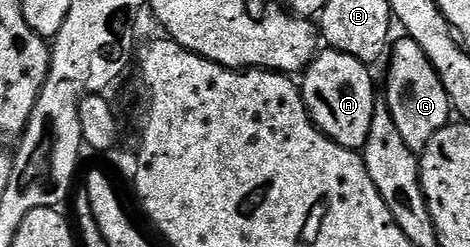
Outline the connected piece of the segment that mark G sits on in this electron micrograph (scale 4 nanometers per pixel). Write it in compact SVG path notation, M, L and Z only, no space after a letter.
M405 35L399 37L388 53L390 74L386 77L384 100L392 111L392 119L396 119L396 127L400 127L400 135L404 135L404 143L408 143L412 150L421 151L440 130L451 124L452 106L448 91L442 86L434 64L428 55L424 55L420 43Z

